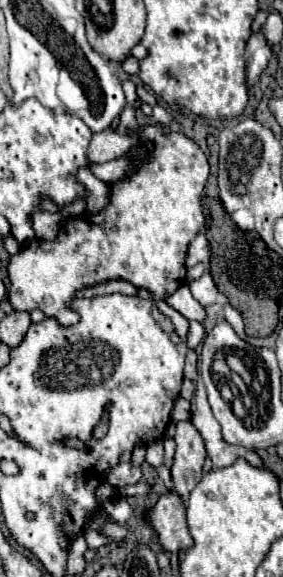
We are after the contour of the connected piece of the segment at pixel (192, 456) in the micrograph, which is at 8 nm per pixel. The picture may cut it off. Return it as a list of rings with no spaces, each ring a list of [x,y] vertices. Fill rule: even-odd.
[[[189,420],[175,422],[175,442],[177,452],[171,466],[171,478],[173,478],[173,492],[181,496],[183,502],[187,502],[189,492],[200,482],[202,478],[203,464],[205,462],[205,446],[201,434],[193,428]]]

